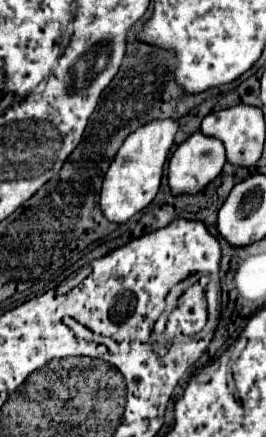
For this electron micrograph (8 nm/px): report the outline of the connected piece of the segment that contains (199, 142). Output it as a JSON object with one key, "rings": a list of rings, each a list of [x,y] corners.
{"rings":[[[195,131],[183,141],[169,159],[171,193],[197,193],[213,181],[225,165],[223,143]]]}

